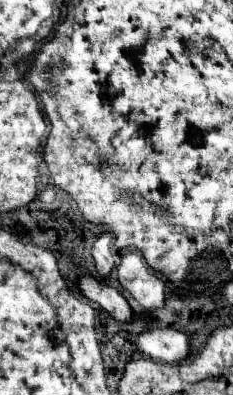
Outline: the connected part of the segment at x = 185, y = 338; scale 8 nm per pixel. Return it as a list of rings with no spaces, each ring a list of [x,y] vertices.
[[[156,328],[138,336],[136,346],[160,362],[180,362],[190,354],[190,336],[172,328]]]

